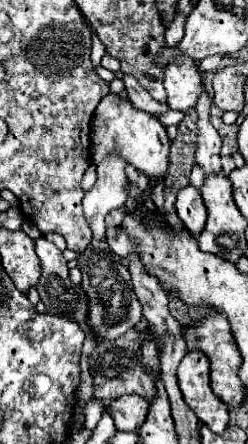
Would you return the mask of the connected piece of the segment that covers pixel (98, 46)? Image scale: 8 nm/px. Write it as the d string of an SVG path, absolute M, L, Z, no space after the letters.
M84 18L85 24L91 30L91 40L92 40L92 51L91 51L91 60L94 66L100 65L102 57L107 53L105 47L99 40L95 30L91 27L89 22Z

